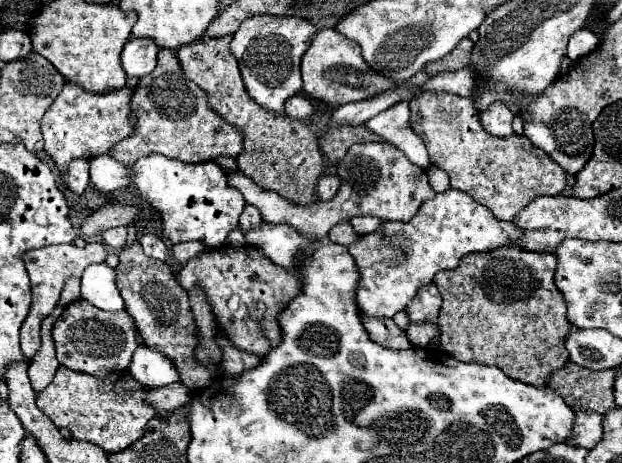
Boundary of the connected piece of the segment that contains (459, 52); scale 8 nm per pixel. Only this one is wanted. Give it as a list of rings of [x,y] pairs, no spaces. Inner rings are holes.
[[[463,38],[445,58],[435,60],[435,62],[429,62],[429,64],[425,66],[425,72],[427,72],[429,76],[435,76],[435,74],[439,74],[439,72],[455,72],[455,70],[465,68],[465,66],[469,64],[471,48],[473,48],[471,40],[469,40],[469,38]]]

